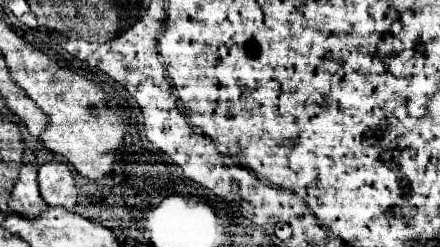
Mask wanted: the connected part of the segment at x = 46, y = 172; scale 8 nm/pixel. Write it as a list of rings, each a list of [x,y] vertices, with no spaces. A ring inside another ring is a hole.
[[[44,163],[38,171],[38,185],[44,201],[50,207],[64,207],[68,211],[74,207],[78,191],[66,163]]]

